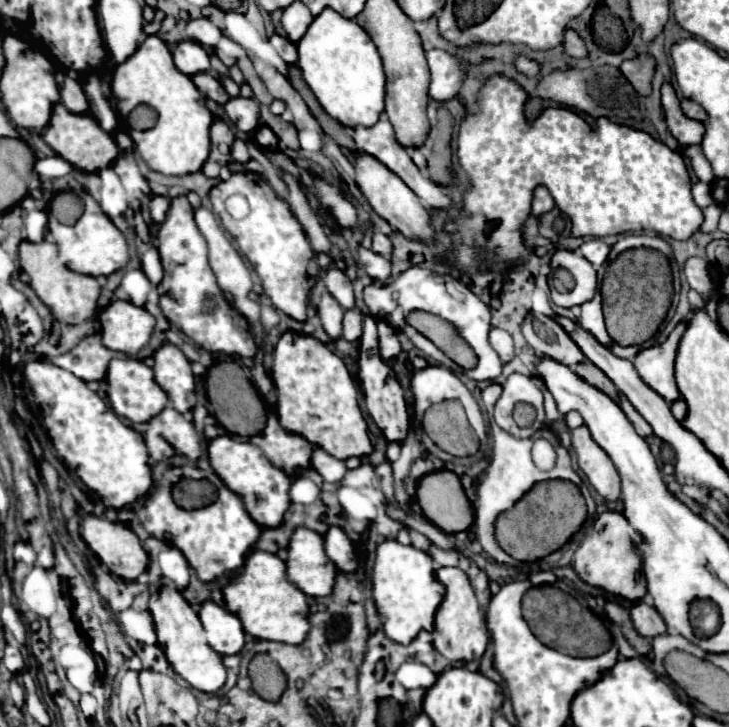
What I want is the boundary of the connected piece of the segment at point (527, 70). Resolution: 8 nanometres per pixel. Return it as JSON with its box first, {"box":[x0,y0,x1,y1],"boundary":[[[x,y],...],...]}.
{"box":[513,55,541,77],"boundary":[[[525,55],[515,57],[513,65],[515,65],[515,67],[517,67],[517,71],[519,71],[519,73],[523,73],[525,77],[537,77],[537,75],[539,75],[539,71],[541,71],[541,65],[539,65],[537,61],[533,61],[533,59],[529,59],[529,57],[525,57]]]}

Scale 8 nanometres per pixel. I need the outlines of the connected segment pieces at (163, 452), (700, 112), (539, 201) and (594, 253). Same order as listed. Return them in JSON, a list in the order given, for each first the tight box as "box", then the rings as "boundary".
[{"box":[145,433,175,461],"boundary":[[[145,433],[145,443],[149,449],[151,461],[163,461],[163,459],[169,459],[175,455],[175,449],[171,449],[171,445],[161,435]]]},{"box":[681,99,707,123],"boundary":[[[681,99],[681,111],[683,111],[689,119],[697,119],[697,121],[701,121],[701,123],[707,121],[705,109],[703,109],[699,103],[691,101],[691,99]]]},{"box":[533,185,555,217],"boundary":[[[539,185],[539,187],[533,191],[533,215],[539,217],[539,215],[551,211],[553,207],[555,207],[555,203],[553,203],[551,193],[547,191],[547,187]]]},{"box":[579,239,609,267],"boundary":[[[589,239],[589,241],[585,241],[585,243],[579,247],[579,251],[583,253],[583,257],[585,257],[587,261],[591,261],[595,267],[599,267],[599,265],[603,265],[603,263],[607,261],[609,245],[605,245],[605,243],[599,241],[599,239]]]}]

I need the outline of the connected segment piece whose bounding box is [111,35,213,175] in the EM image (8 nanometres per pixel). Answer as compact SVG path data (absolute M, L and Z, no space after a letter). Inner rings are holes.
M149 35L125 63L117 65L111 91L123 117L141 103L151 105L159 113L159 123L153 129L131 131L137 151L153 171L163 175L189 175L201 171L211 147L209 127L213 123L213 115L205 105L203 93L195 89L189 75L179 73L169 47L157 35Z

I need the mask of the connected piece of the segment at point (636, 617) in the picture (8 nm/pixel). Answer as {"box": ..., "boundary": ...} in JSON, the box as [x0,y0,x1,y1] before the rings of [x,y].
{"box":[631,603,667,637],"boundary":[[[635,603],[631,607],[631,621],[635,625],[635,629],[643,635],[643,637],[657,637],[657,635],[665,635],[667,633],[667,625],[661,619],[661,615],[655,611],[655,607],[649,607],[645,603]]]}

